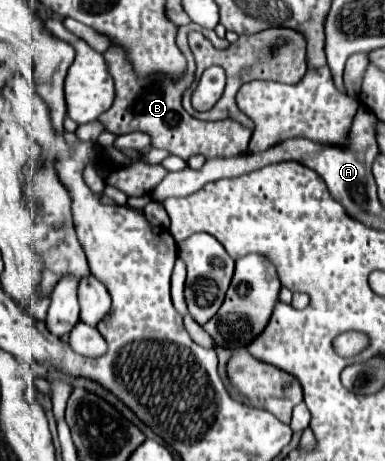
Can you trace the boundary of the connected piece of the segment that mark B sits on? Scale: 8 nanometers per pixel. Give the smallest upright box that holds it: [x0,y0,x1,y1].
[98,22,252,160]

